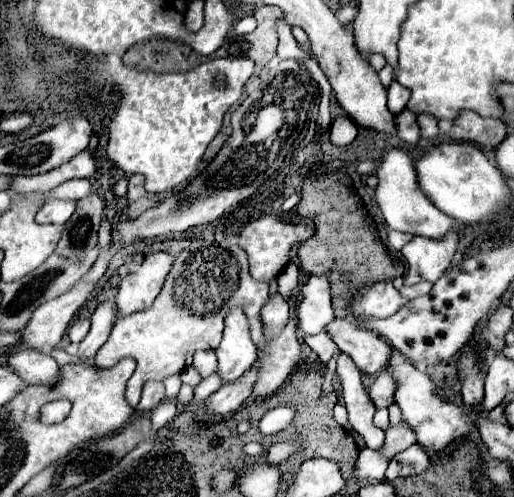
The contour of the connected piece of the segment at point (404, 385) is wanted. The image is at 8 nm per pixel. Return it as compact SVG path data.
M398 350L392 352L392 356L388 360L388 368L392 368L394 378L398 380L398 388L396 388L396 394L394 394L396 404L402 410L404 422L408 422L412 426L412 430L416 432L420 446L438 452L438 450L444 450L456 438L462 438L462 436L468 434L474 416L470 414L468 408L460 408L456 404L450 404L450 402L438 398L434 394L436 386L434 386L434 382L430 380L428 374L416 370L412 364L408 364Z

